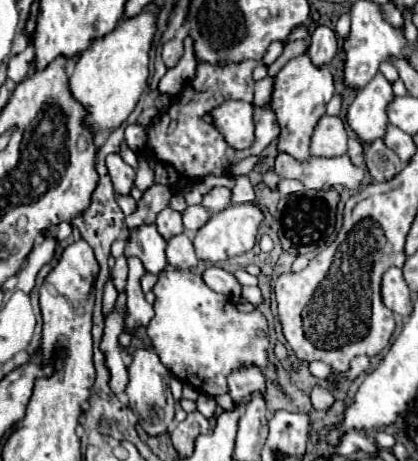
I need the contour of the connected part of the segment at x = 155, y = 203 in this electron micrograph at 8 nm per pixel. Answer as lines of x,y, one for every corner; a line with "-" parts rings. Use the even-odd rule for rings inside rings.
153,185
143,193
143,199
137,203
137,211
125,219
125,227
137,229
141,225
155,223
157,215
169,205
171,191
167,185

